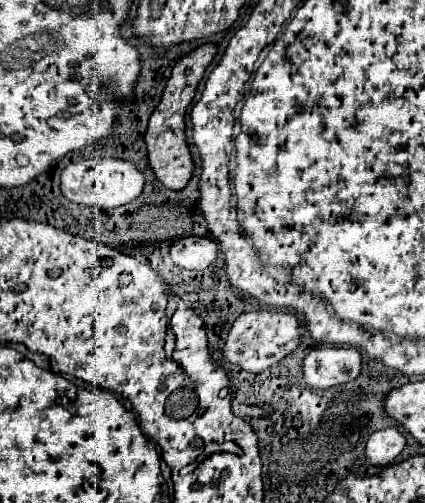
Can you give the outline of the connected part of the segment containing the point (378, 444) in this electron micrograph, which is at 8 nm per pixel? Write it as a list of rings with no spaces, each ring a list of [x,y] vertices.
[[[384,428],[370,436],[366,446],[366,458],[372,466],[390,464],[406,446],[406,436],[396,428]]]

